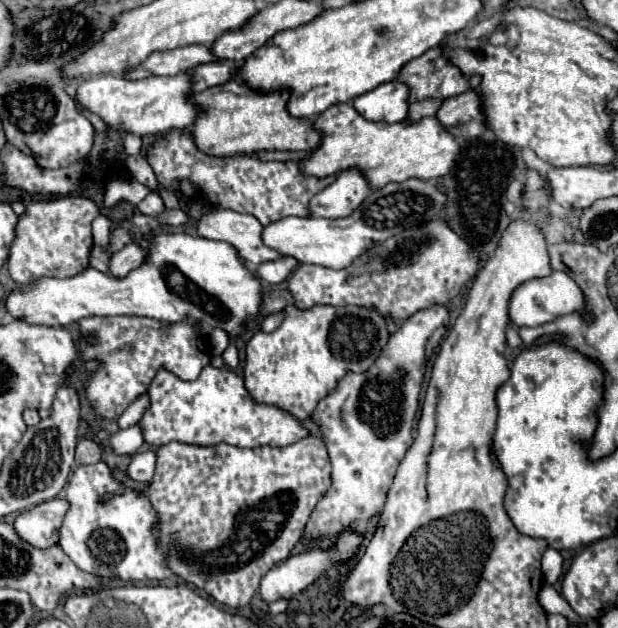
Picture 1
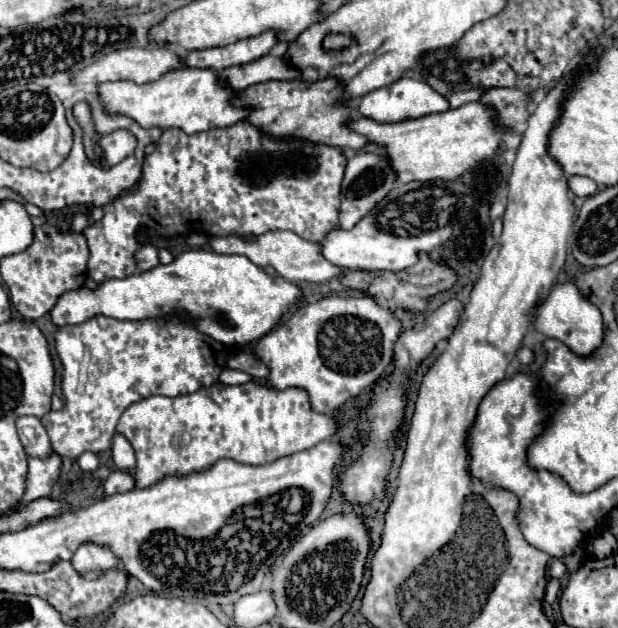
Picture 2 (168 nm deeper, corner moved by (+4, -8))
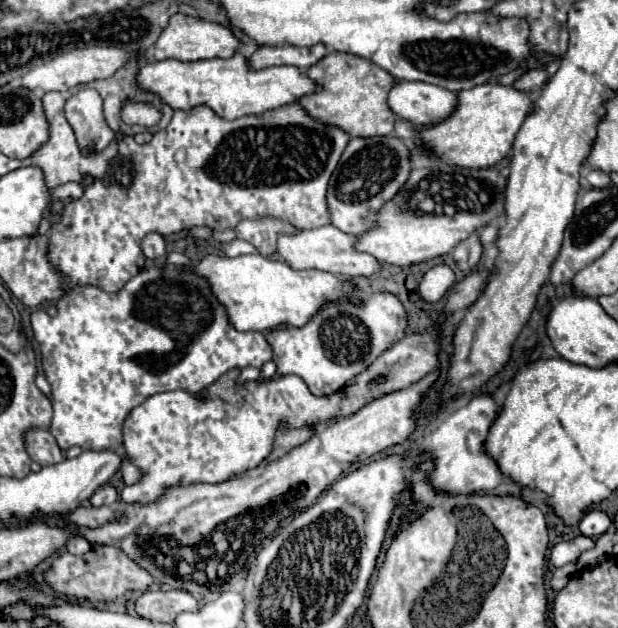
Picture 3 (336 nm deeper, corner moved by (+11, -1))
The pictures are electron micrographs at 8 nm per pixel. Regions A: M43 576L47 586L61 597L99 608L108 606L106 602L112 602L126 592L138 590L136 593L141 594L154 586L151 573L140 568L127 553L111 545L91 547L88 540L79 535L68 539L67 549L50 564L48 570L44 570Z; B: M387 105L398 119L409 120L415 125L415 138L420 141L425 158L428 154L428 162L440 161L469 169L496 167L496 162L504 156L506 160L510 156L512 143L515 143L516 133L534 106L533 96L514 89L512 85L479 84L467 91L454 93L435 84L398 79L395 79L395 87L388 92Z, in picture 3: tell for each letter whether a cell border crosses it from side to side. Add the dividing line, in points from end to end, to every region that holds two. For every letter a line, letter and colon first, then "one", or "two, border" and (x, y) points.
A: two, border (91, 547), (86, 553), (79, 556), (70, 553), (67, 549)
B: two, border (456, 93), (456, 103), (447, 116), (431, 123), (415, 125)

